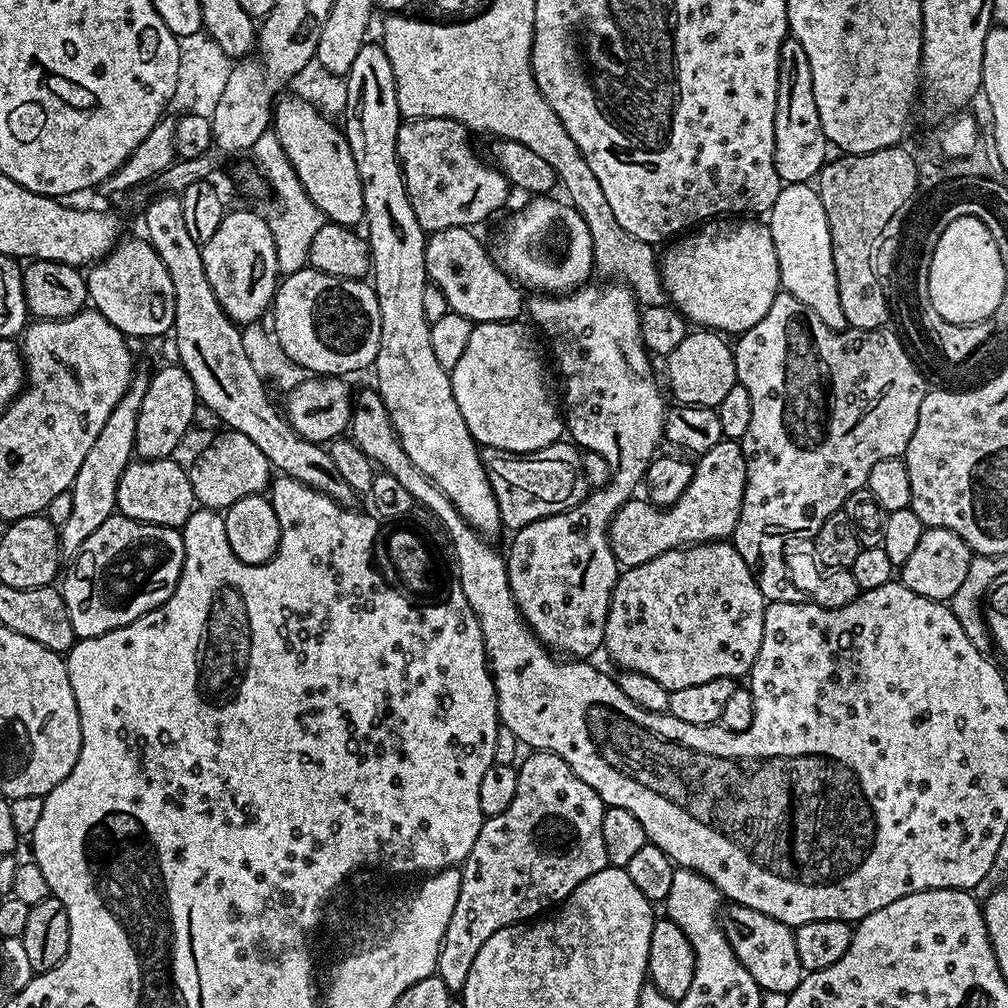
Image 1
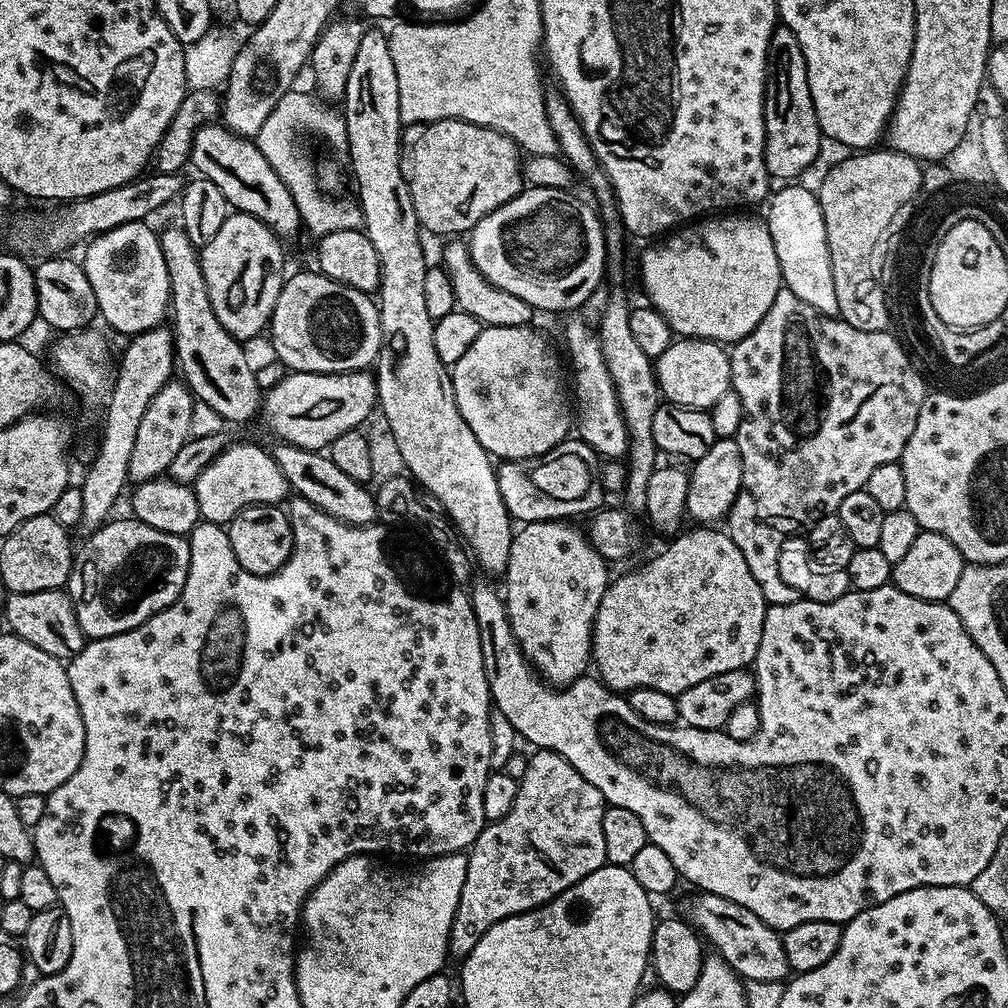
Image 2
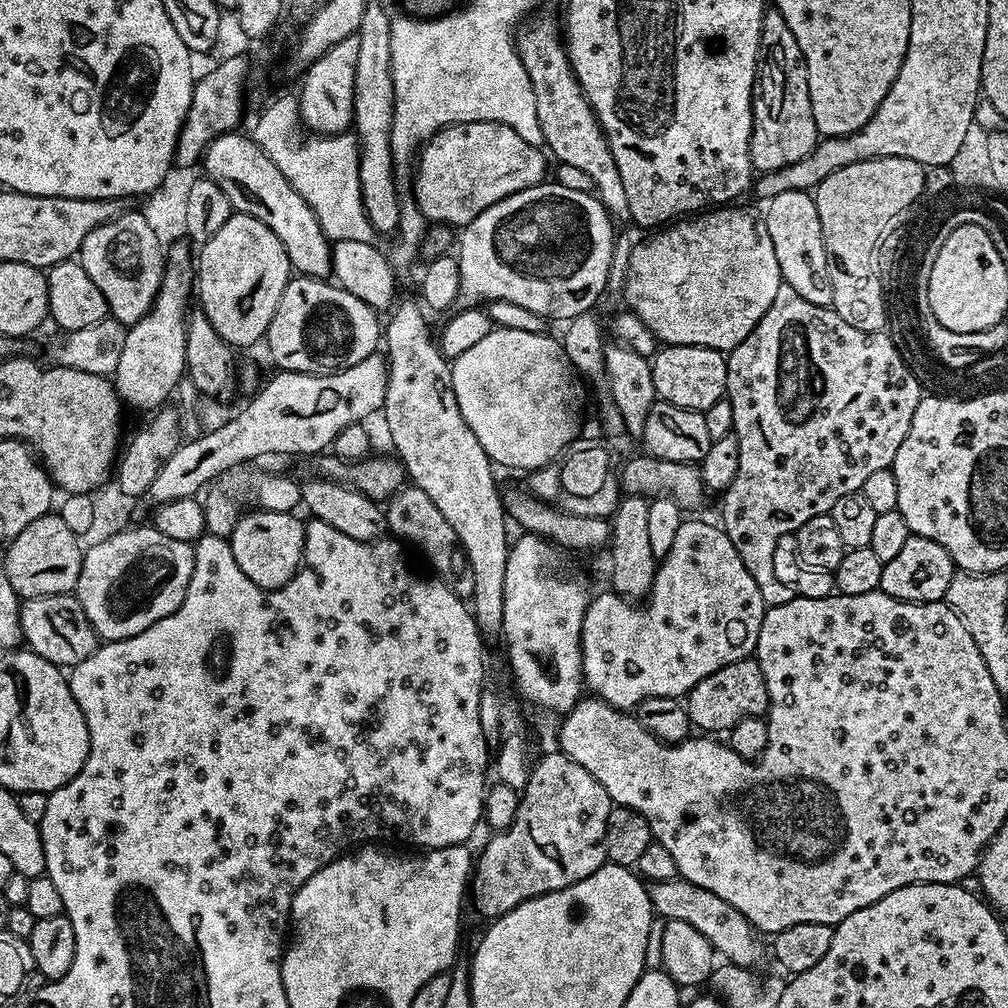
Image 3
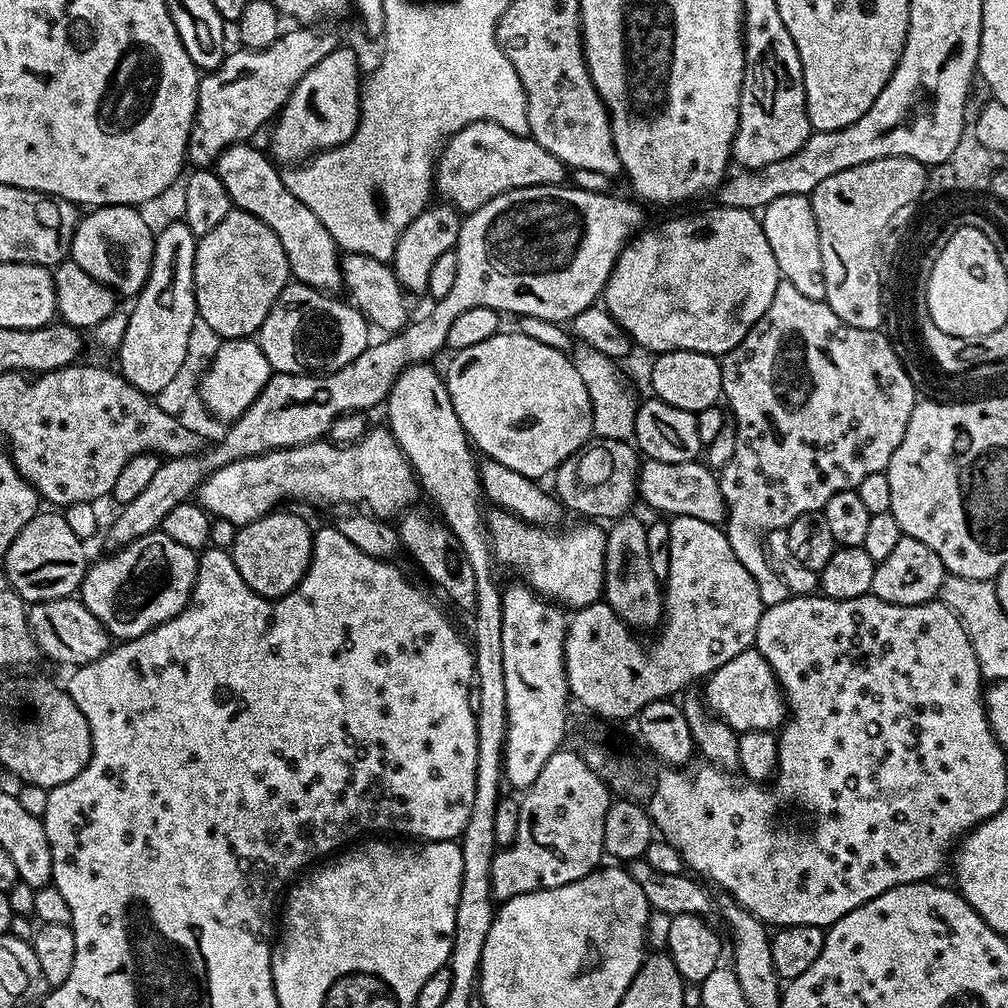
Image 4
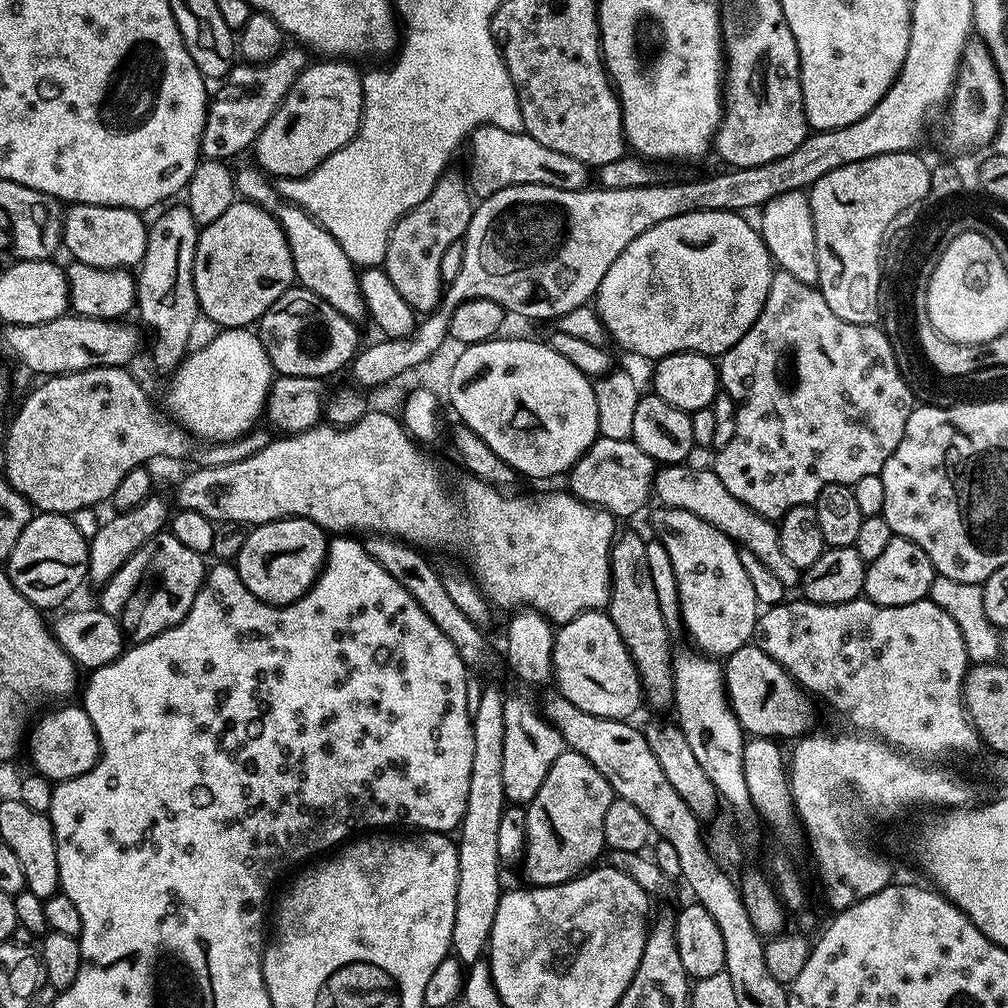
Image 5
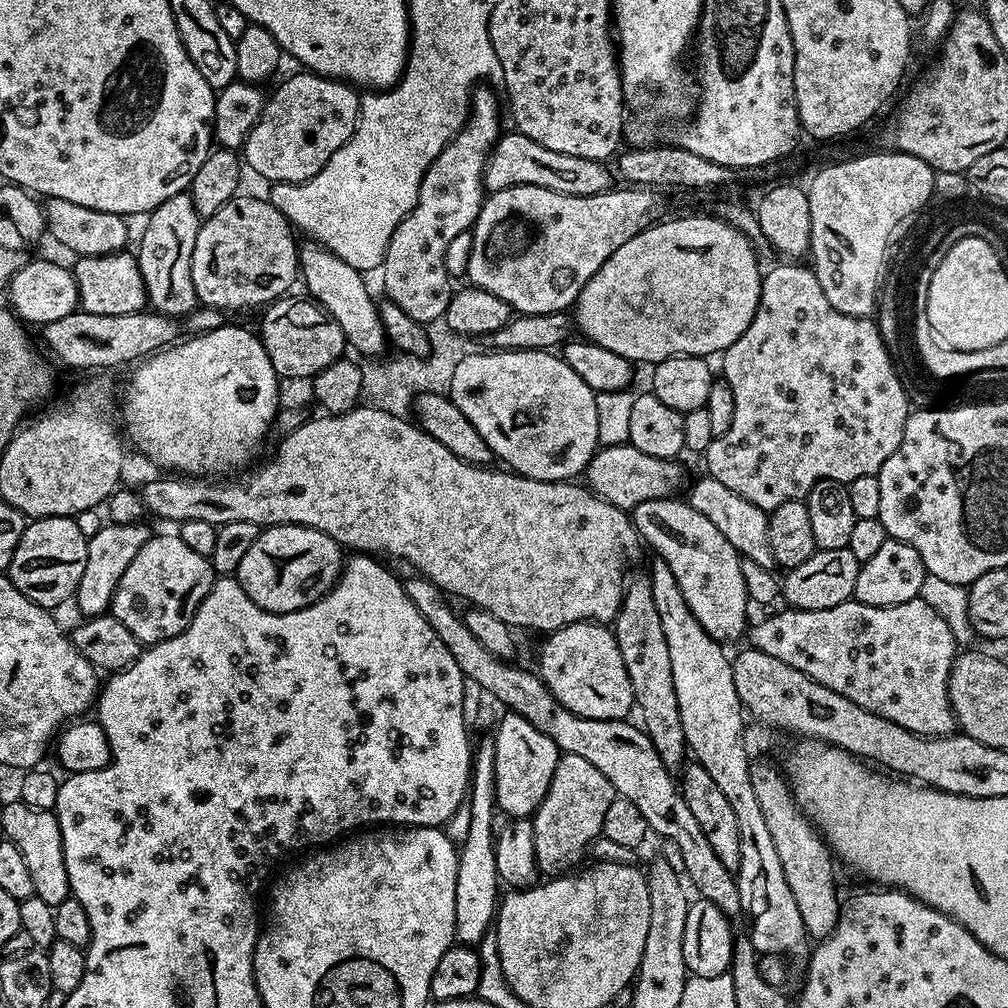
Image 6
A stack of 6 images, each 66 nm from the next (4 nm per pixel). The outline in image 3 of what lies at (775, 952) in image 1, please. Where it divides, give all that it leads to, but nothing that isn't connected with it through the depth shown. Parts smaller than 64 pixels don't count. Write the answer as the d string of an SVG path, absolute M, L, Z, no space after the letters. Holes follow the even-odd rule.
M677 878L666 882L651 881L647 885L648 897L652 903L653 913L664 920L677 920L694 926L710 942L713 952L719 954L727 963L737 964L743 968L759 969L759 964L766 956L766 944L761 933L730 902L722 902L718 894L710 890L702 890L702 886L694 886L694 882Z

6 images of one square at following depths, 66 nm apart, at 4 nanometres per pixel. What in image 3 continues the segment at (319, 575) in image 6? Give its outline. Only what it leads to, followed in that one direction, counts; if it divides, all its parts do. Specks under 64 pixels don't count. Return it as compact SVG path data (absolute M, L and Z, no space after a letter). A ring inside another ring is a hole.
M248 512L239 517L230 537L234 562L254 586L271 590L286 586L304 562L304 525L292 512Z

